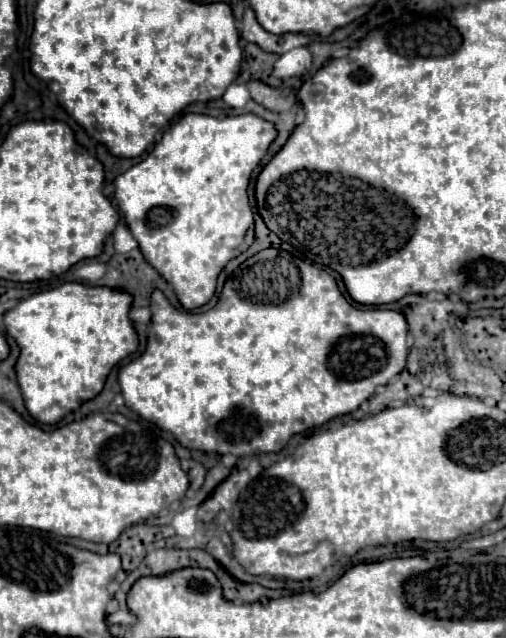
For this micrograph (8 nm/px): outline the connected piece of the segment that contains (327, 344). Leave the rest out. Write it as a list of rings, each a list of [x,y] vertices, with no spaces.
[[[281,249],[259,251],[255,257],[241,263],[233,271],[233,275],[229,275],[219,303],[205,313],[179,311],[167,301],[167,297],[161,291],[153,291],[151,311],[153,311],[153,317],[151,317],[151,331],[149,331],[145,353],[119,369],[121,393],[123,393],[129,409],[139,413],[143,419],[155,423],[163,431],[169,431],[183,447],[193,449],[193,451],[203,451],[203,453],[217,453],[217,455],[231,453],[237,457],[247,457],[247,455],[257,455],[257,453],[279,453],[293,435],[313,429],[317,425],[323,425],[335,417],[357,411],[359,405],[375,393],[377,385],[387,385],[387,381],[391,377],[395,377],[403,371],[407,355],[409,355],[407,319],[403,313],[389,311],[389,309],[375,311],[375,309],[353,307],[345,299],[345,295],[339,291],[339,285],[333,279],[333,275],[329,275],[325,269],[309,265]]]

